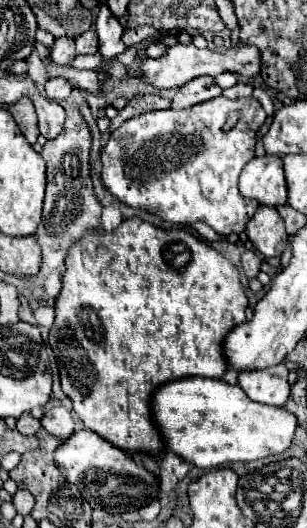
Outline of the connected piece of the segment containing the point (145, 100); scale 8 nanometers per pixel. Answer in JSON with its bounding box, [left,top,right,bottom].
[110,95,170,131]

